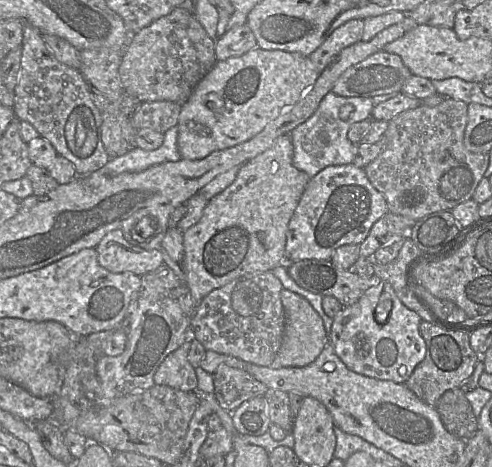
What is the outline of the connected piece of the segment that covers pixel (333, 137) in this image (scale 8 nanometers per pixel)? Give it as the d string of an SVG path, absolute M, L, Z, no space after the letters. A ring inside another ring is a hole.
M329 91L320 102L313 115L298 125L290 133L294 147L293 164L304 171L310 178L327 166L350 164L355 158L355 147L347 136L349 127L371 117L374 103L372 97L344 97ZM343 105L352 105L353 111L348 119L340 118L339 111Z

